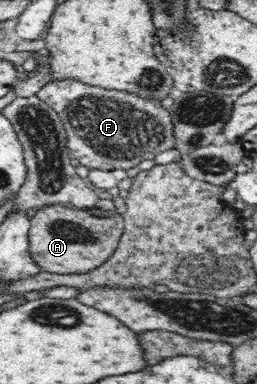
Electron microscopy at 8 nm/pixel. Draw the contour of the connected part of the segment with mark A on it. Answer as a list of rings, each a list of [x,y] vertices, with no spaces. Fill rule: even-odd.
[[[47,205],[30,218],[28,251],[39,270],[72,277],[96,269],[109,259],[123,234],[124,218],[115,211]]]

